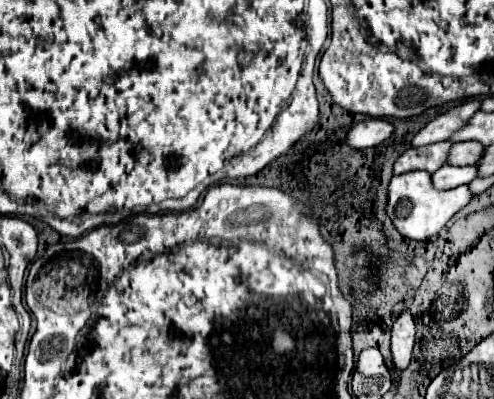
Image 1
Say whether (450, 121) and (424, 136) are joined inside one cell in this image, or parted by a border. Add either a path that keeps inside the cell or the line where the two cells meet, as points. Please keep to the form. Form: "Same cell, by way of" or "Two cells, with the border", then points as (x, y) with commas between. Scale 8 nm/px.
Same cell, by way of (436, 124)

